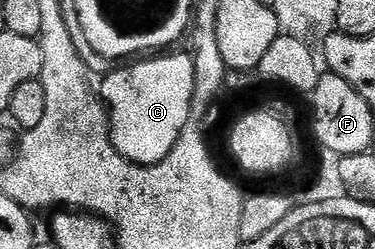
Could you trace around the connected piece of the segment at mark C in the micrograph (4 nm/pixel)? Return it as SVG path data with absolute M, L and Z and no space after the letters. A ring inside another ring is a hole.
M190 53L161 54L124 65L99 84L116 150L140 166L156 166L173 150L192 117L194 62Z

